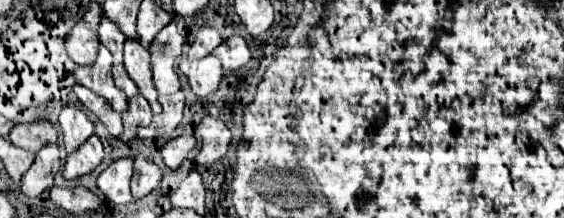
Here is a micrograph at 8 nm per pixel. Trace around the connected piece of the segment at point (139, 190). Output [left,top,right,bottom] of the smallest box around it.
[132,155,162,199]

